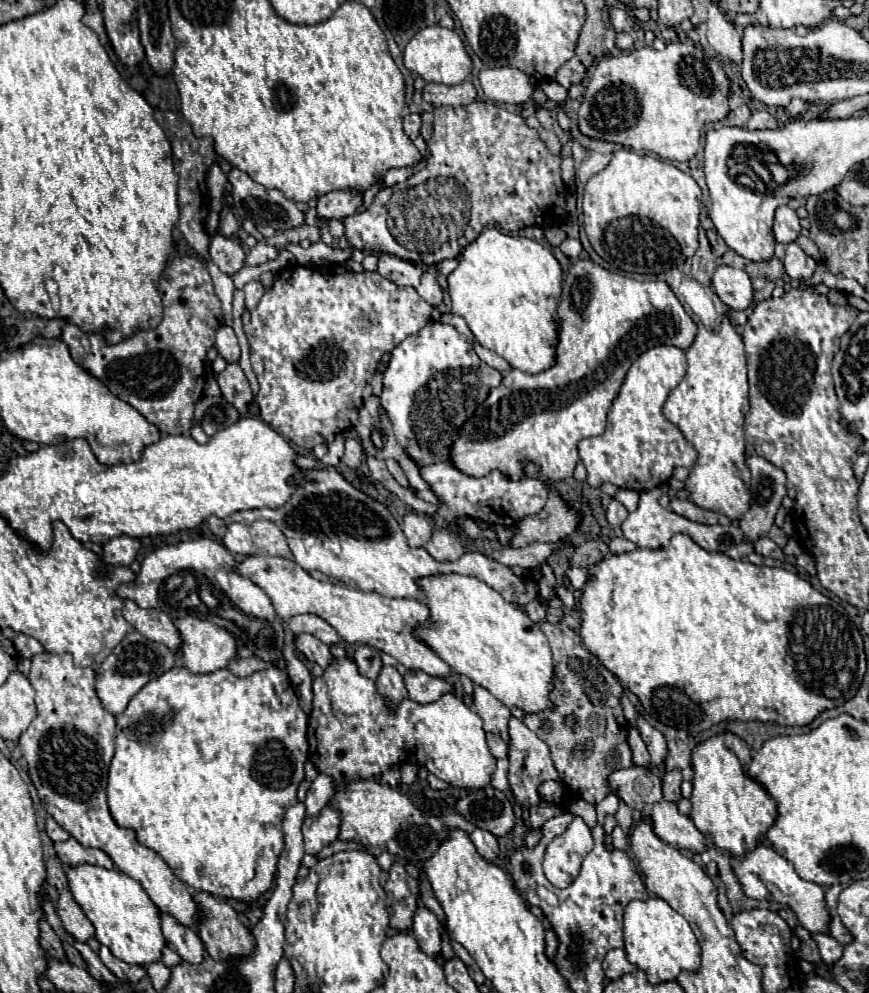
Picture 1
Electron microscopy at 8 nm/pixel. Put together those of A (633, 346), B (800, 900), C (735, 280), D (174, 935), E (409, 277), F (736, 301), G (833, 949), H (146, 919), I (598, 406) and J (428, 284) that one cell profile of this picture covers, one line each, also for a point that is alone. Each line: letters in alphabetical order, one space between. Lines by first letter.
A I
B
C F
D
E
G
H
J

